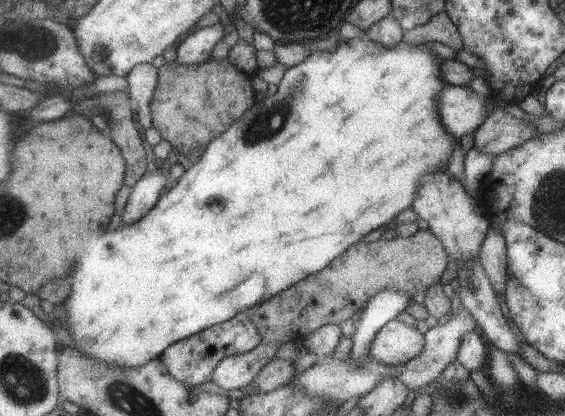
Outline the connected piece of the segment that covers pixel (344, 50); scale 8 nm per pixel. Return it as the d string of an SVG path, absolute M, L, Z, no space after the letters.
M352 38L341 39L335 51L312 51L300 65L289 67L277 85L277 92L257 101L226 132L215 137L207 145L204 155L185 171L177 185L163 196L148 217L144 217L140 223L122 225L104 235L94 233L86 241L86 249L78 255L78 269L72 277L73 292L66 302L68 321L65 327L76 341L77 348L108 365L130 369L148 365L150 361L163 356L177 341L231 320L240 312L260 305L305 277L320 272L346 249L361 242L368 233L390 223L400 212L410 209L420 181L430 173L447 167L452 151L459 143L454 135L444 129L438 115L436 97L440 97L440 91L446 87L440 75L442 61L444 59L430 51L430 42L412 45L400 41L394 47L384 47L372 39L363 41Z

